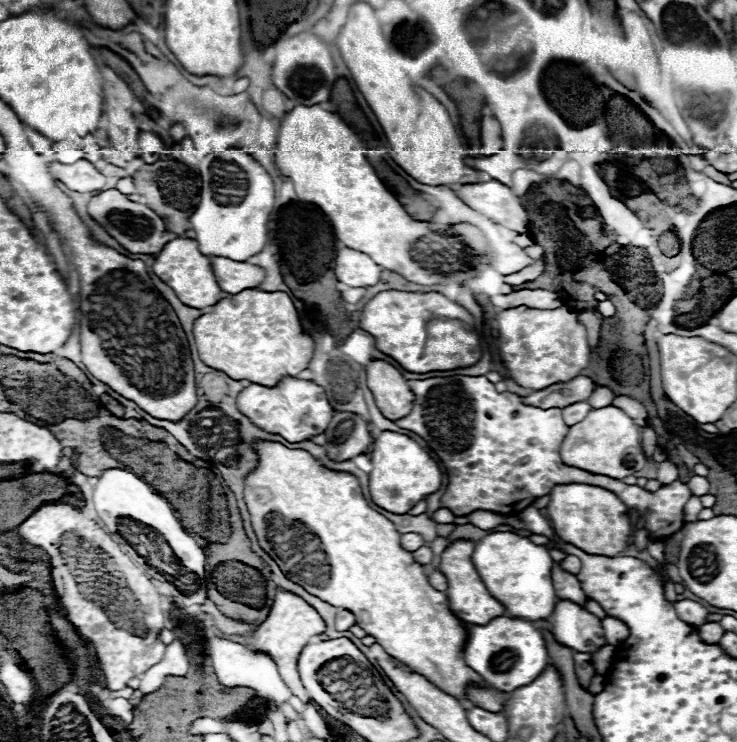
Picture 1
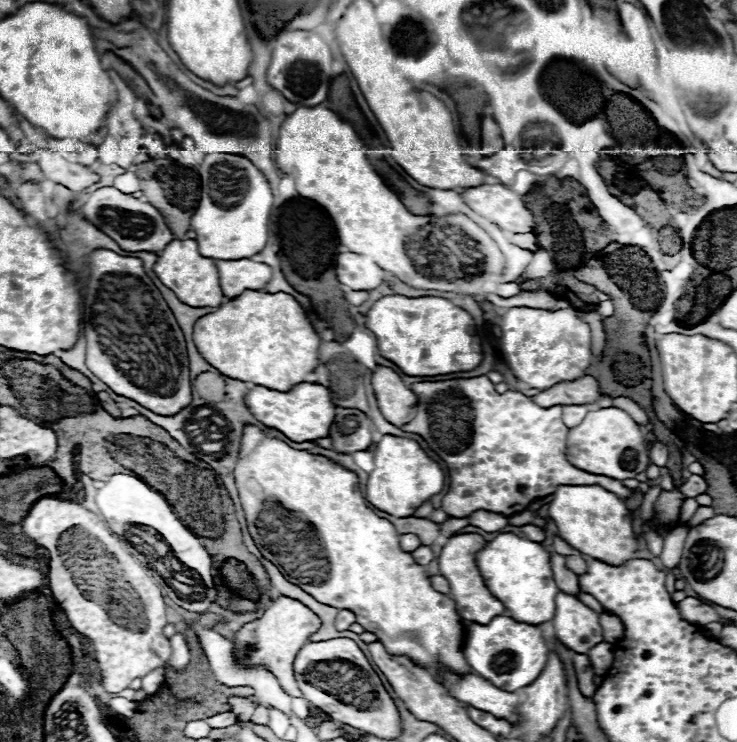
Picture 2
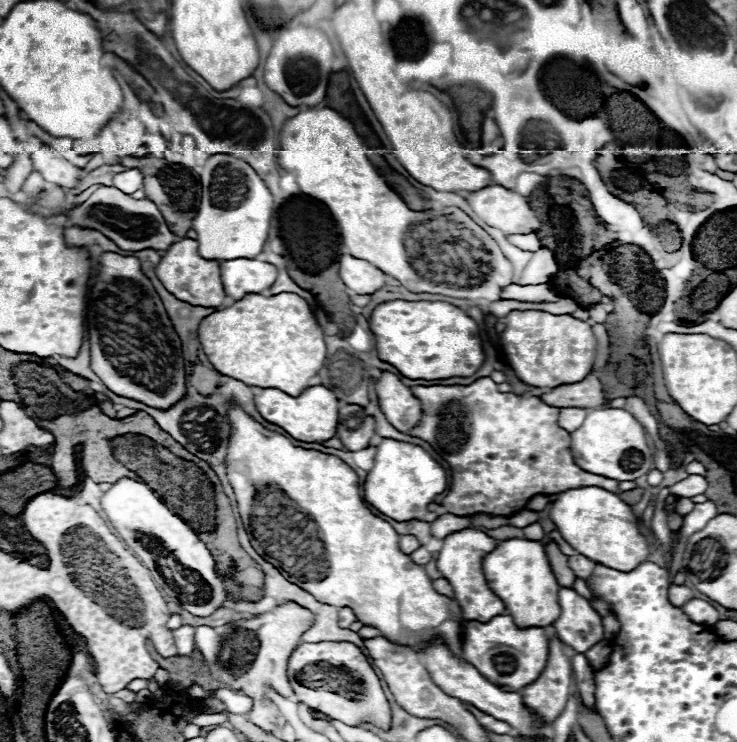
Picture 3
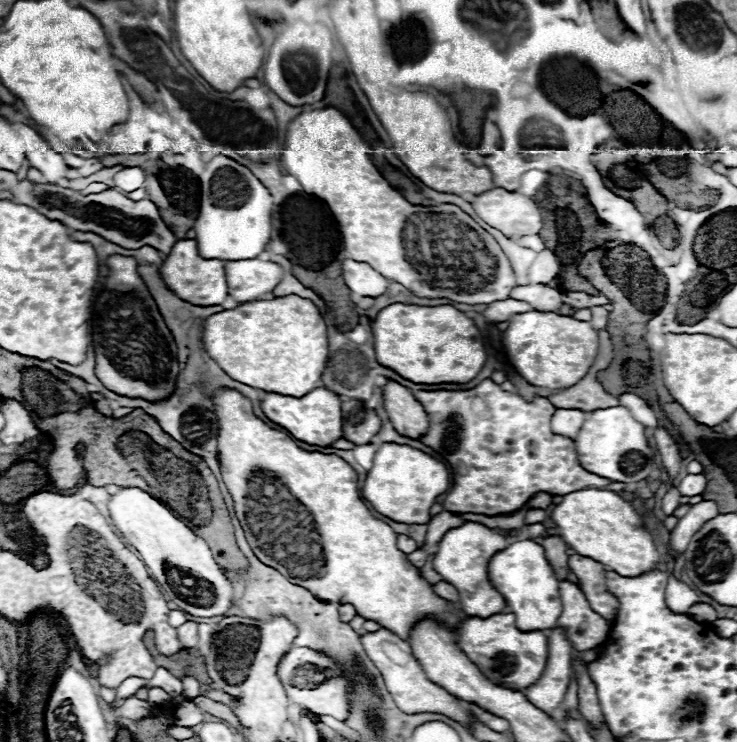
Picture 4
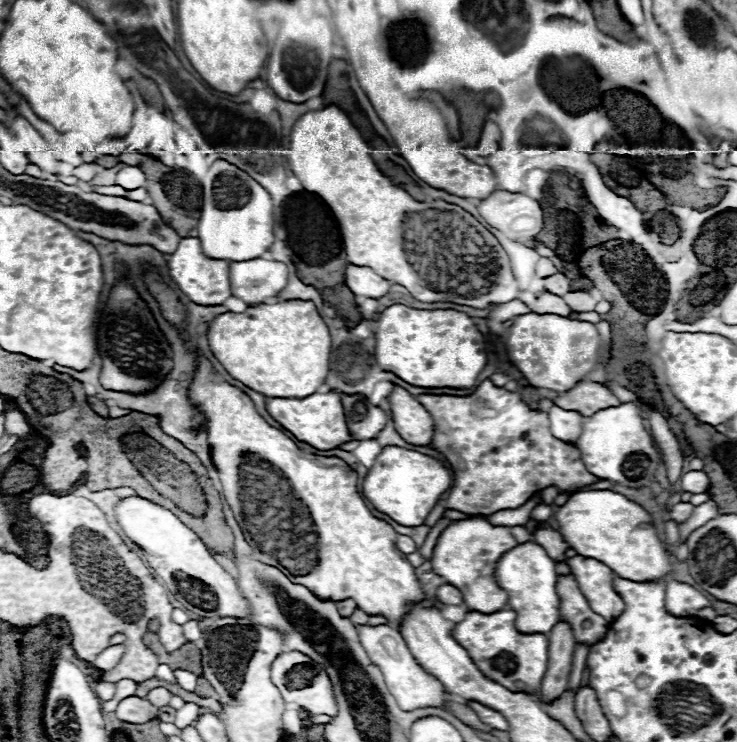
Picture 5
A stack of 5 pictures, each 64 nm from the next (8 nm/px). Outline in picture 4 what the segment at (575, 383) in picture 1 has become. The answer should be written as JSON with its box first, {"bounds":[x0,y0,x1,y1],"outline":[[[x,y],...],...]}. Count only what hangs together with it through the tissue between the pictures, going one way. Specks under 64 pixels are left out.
{"bounds":[548,376,618,412],"outline":[[[584,376],[578,384],[556,392],[548,398],[556,408],[580,408],[582,412],[594,412],[596,408],[616,406],[618,398],[608,394],[602,384],[592,376]]]}

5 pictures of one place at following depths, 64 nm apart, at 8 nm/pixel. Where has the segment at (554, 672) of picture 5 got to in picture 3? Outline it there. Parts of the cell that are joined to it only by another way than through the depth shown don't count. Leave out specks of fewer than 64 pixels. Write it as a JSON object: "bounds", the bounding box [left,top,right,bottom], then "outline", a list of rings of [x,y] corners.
{"bounds":[520,636,572,724],"outline":[[[556,636],[550,640],[550,654],[540,678],[520,690],[528,708],[538,710],[546,724],[552,724],[564,710],[572,686],[570,658],[564,654],[564,642]]]}

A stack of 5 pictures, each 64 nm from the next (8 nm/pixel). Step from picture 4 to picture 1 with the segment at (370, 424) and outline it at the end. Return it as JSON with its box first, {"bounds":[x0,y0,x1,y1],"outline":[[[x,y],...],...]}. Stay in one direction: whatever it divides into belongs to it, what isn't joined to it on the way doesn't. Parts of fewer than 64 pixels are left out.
{"bounds":[324,412,372,460],"outline":[[[336,412],[324,436],[328,438],[324,450],[332,460],[354,458],[356,454],[366,452],[366,448],[372,444],[366,420],[354,412]]]}

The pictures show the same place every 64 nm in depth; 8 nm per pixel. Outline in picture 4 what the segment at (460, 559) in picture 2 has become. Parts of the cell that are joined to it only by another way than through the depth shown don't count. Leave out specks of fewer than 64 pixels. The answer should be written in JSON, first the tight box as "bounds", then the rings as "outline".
{"bounds":[432,522,512,618],"outline":[[[464,522],[462,526],[448,530],[438,542],[438,550],[432,558],[434,570],[460,592],[460,604],[468,616],[488,618],[506,608],[504,596],[492,586],[488,578],[488,564],[492,556],[504,550],[508,544],[512,544],[512,540],[506,538],[502,532],[478,522]]]}

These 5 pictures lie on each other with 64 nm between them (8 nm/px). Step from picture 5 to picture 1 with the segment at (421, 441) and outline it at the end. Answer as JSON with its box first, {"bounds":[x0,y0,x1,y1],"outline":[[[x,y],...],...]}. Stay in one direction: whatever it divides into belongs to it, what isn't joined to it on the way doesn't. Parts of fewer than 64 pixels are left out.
{"bounds":[366,360,414,422],"outline":[[[372,360],[366,366],[366,376],[368,376],[368,388],[374,394],[376,406],[388,420],[396,422],[408,416],[408,412],[412,412],[414,394],[394,366],[382,360]]]}

